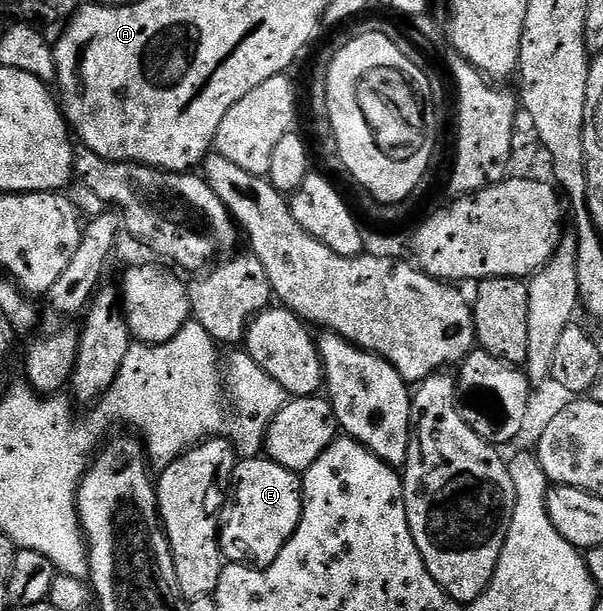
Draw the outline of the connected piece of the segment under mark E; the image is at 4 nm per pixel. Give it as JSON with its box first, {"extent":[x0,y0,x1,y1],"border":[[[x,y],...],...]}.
{"extent":[218,456,302,566],"border":[[[268,456],[235,461],[232,505],[218,536],[223,559],[235,566],[271,566],[300,524],[302,503],[302,480],[295,471],[276,464]]]}

